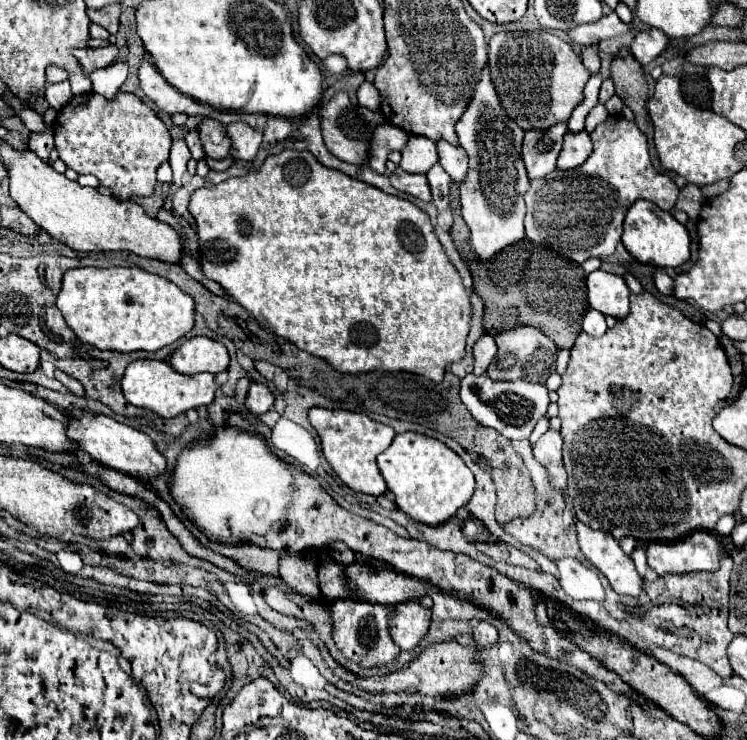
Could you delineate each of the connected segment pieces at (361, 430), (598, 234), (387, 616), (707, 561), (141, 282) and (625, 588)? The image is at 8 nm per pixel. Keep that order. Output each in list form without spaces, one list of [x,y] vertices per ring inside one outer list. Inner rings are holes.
[[[316,407],[308,415],[312,427],[316,429],[322,445],[322,453],[334,473],[340,477],[342,483],[346,483],[350,489],[358,493],[368,493],[368,495],[384,495],[386,481],[382,479],[378,465],[376,465],[376,455],[386,451],[390,443],[394,441],[394,429],[384,423],[372,421],[364,413],[350,413],[344,409],[322,409]]]
[[[620,115],[608,117],[590,137],[594,151],[586,163],[568,171],[556,169],[542,179],[534,179],[524,197],[528,209],[526,237],[532,243],[552,247],[578,265],[590,257],[608,257],[616,251],[624,215],[636,199],[648,199],[670,211],[678,197],[676,183],[652,167],[646,135],[634,121],[626,121]]]
[[[336,599],[328,603],[328,611],[332,617],[332,639],[336,647],[342,651],[346,659],[352,663],[370,669],[380,665],[390,665],[398,659],[400,647],[392,641],[390,623],[392,623],[392,607],[390,605],[370,605],[364,601],[350,601],[350,599]]]
[[[696,531],[680,543],[650,543],[646,547],[648,565],[658,573],[690,573],[716,571],[720,543],[710,531]]]
[[[78,267],[70,269],[62,277],[62,289],[56,301],[68,327],[82,343],[94,345],[104,351],[132,353],[132,351],[158,351],[194,327],[194,299],[168,279],[148,273],[140,267]]]
[[[580,521],[576,523],[576,531],[584,557],[610,581],[612,589],[618,595],[640,595],[642,577],[638,575],[632,559],[620,549],[618,541],[612,539],[612,535],[594,531]],[[594,547],[598,551],[594,551]]]

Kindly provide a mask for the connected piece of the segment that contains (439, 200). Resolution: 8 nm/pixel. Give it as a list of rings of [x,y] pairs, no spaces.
[[[440,165],[432,167],[432,169],[428,171],[426,177],[428,177],[430,189],[432,189],[432,201],[434,201],[436,209],[438,209],[438,213],[440,213],[440,211],[444,211],[444,209],[448,207],[448,187],[450,187],[450,177],[448,177],[448,173],[446,173]]]

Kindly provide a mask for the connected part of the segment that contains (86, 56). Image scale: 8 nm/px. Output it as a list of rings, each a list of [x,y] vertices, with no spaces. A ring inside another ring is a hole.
[[[108,45],[102,49],[84,49],[84,51],[76,51],[76,59],[80,59],[80,65],[84,67],[84,71],[92,73],[94,69],[100,67],[108,67],[110,63],[116,61],[116,45]]]

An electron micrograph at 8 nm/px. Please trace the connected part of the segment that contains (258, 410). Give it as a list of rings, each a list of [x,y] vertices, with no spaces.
[[[252,383],[246,395],[246,407],[254,413],[254,415],[262,415],[266,413],[274,403],[274,395],[272,391],[262,385],[262,383]]]

